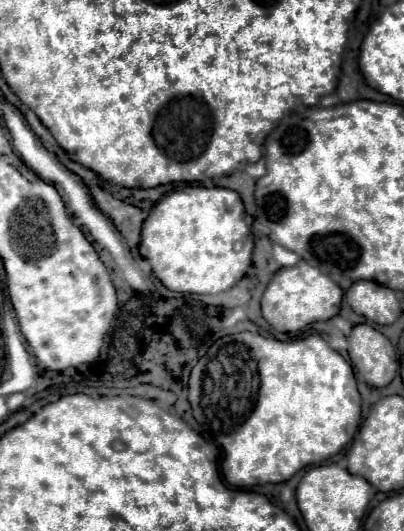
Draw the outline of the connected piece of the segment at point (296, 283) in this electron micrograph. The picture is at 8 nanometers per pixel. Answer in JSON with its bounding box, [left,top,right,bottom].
[262,260,344,332]

